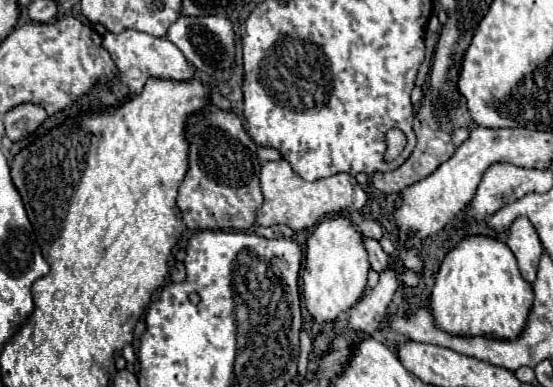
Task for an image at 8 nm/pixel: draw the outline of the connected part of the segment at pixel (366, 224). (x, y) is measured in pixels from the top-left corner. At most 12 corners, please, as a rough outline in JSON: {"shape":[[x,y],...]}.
{"shape":[[364,219],[360,231],[364,237],[380,239],[382,227],[376,219]]}

